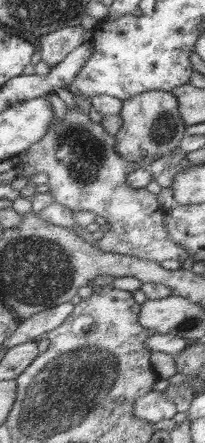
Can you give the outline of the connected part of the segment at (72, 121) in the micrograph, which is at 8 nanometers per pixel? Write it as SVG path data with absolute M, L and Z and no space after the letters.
M67 107L65 118L57 124L53 124L51 121L45 135L37 143L23 151L27 154L27 160L24 161L33 167L34 173L46 173L48 175L48 192L52 195L55 203L64 205L72 212L92 211L106 219L110 229L104 232L102 242L95 246L101 251L145 259L157 264L165 261L165 259L175 259L182 263L188 256L180 245L175 245L166 238L166 231L162 222L164 209L157 204L156 195L147 191L146 188L133 188L124 181L126 173L131 173L137 168L149 167L155 157L144 157L140 161L129 163L119 157L119 154L114 150L114 145L114 136L109 135L100 122L91 122L87 114Z

